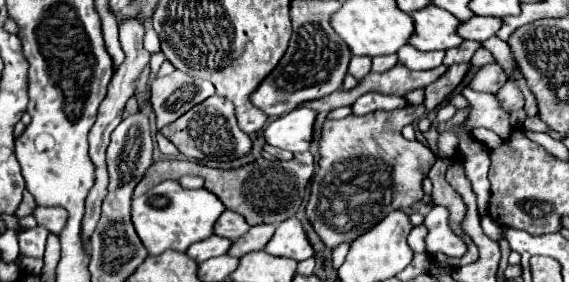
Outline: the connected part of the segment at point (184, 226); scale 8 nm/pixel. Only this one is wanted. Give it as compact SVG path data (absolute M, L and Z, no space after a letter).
M167 180L167 182L161 182L159 186L153 186L151 190L147 190L141 198L133 200L133 226L151 256L163 254L165 250L185 252L189 248L187 254L193 260L205 262L209 258L227 254L227 250L233 244L229 238L221 238L221 236L213 234L213 224L223 214L223 210L225 210L223 202L219 202L219 198L215 198L215 194L211 194L207 188L187 190L179 182Z

